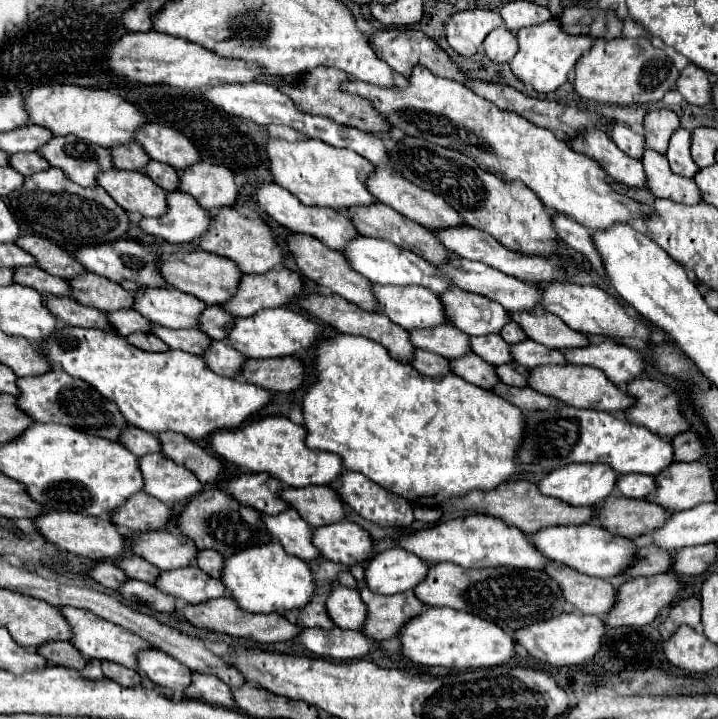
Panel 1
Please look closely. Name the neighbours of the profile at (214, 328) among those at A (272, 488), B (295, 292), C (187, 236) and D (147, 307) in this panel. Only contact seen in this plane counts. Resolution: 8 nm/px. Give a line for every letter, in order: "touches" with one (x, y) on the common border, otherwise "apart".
A: apart
B: touches (227, 312)
C: apart
D: touches (200, 317)

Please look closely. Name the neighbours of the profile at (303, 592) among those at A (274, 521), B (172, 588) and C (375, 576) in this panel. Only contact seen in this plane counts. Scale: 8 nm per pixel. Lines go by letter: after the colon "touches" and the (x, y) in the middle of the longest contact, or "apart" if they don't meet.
A: touches (289, 552)
B: touches (224, 586)
C: apart

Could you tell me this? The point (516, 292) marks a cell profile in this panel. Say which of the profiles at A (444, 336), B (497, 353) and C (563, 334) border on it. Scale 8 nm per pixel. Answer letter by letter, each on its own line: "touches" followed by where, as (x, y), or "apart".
A: apart
B: apart
C: touches (525, 311)

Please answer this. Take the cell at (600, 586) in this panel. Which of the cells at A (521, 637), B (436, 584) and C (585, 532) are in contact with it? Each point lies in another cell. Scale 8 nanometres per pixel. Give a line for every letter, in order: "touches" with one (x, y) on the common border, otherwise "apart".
A: touches (595, 615)
B: touches (557, 583)
C: touches (580, 571)

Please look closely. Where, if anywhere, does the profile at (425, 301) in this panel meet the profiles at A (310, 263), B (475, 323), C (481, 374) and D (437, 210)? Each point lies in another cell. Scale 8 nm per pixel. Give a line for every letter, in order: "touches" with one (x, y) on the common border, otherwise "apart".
A: touches (375, 299)
B: touches (444, 309)
C: apart
D: apart

